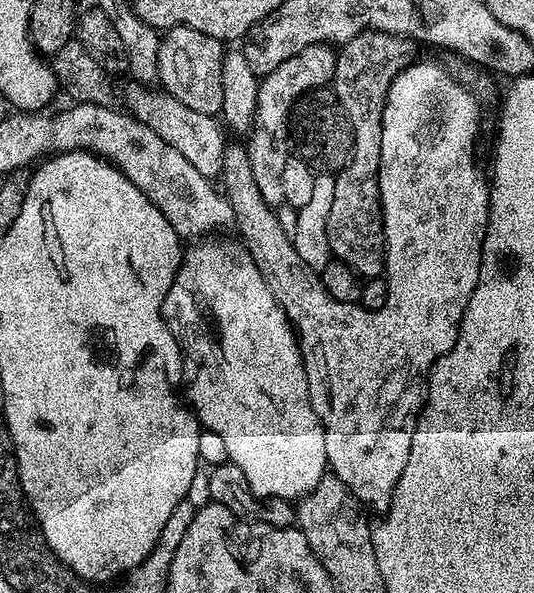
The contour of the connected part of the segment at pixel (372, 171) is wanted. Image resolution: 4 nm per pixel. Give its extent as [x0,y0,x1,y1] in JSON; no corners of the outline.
[328,29,415,280]

